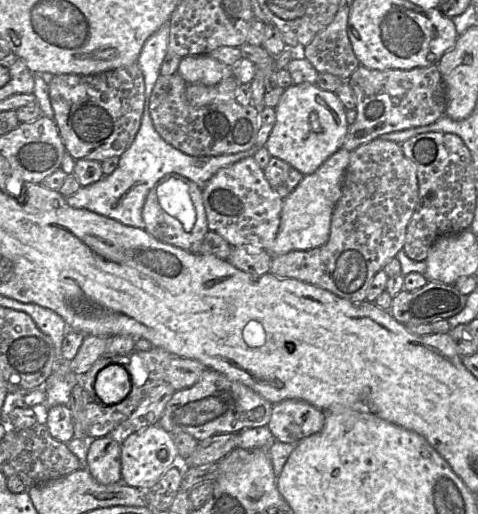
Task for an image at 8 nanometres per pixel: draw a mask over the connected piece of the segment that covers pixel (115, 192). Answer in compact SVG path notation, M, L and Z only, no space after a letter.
M151 96L145 97L145 106L140 128L126 151L119 157L118 167L99 181L81 186L73 195L65 197L72 208L87 209L120 223L145 229L142 210L148 192L167 176L181 175L204 188L211 177L221 168L246 157L252 157L259 150L256 143L246 151L218 156L191 156L168 144L156 131L150 116Z

